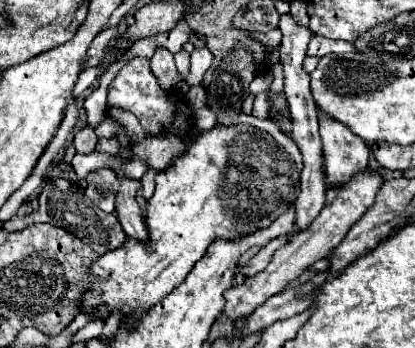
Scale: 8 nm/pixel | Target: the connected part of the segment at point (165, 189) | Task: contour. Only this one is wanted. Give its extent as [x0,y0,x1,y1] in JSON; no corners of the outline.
[80,123,300,319]

